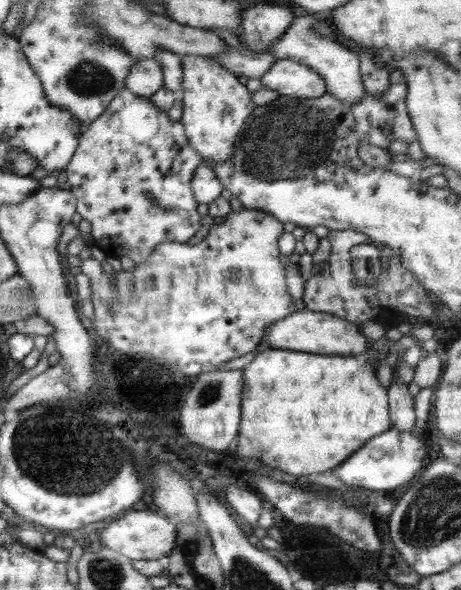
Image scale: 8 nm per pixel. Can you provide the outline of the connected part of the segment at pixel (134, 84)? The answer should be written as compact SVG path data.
M154 58L137 61L128 78L124 80L124 87L136 95L149 98L163 87L163 70Z

